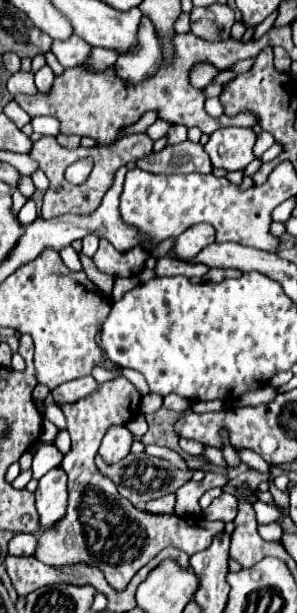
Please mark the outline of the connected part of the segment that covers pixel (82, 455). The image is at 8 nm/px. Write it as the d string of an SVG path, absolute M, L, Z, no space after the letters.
M115 377L103 383L95 393L79 399L77 403L63 405L67 419L67 431L71 435L71 451L65 453L61 467L69 475L69 505L67 515L59 519L55 531L39 533L39 547L35 557L51 567L65 567L71 563L89 563L99 567L109 585L117 591L125 589L131 577L147 565L161 549L173 545L177 549L191 549L199 553L211 545L213 535L223 529L223 521L209 521L205 517L179 517L171 515L151 515L149 511L133 507L129 499L123 499L101 471L97 471L95 455L99 451L101 439L107 429L115 423L127 423L139 411L139 391L125 377Z

